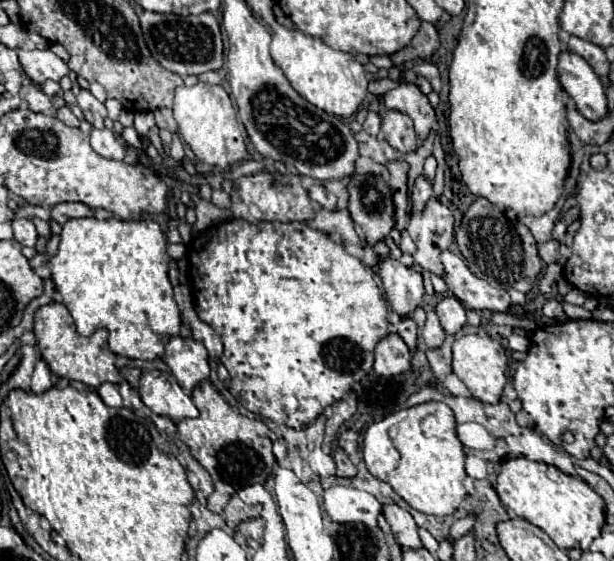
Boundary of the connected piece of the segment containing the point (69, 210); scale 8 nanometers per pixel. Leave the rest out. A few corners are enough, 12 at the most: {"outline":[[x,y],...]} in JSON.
{"outline":[[58,203],[52,219],[64,225],[74,217],[92,217],[84,203]]}

